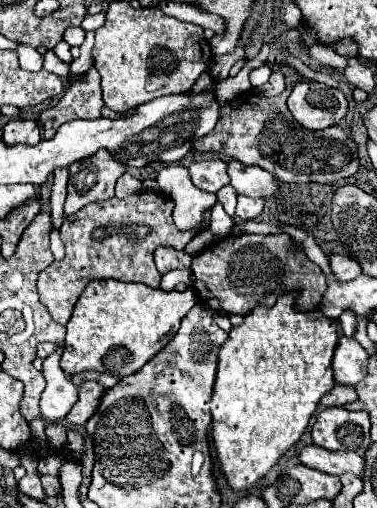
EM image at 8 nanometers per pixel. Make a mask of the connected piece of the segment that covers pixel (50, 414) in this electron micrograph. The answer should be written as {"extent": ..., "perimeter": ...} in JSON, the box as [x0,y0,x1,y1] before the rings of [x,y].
{"extent":[41,342,79,422],"perimeter":[[[59,342],[57,350],[47,360],[43,360],[43,378],[47,382],[41,396],[41,418],[49,422],[63,420],[79,398],[79,388],[61,370],[60,359],[65,344]]]}

